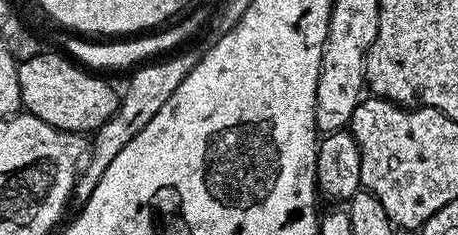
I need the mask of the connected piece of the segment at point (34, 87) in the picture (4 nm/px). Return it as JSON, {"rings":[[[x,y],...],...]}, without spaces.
{"rings":[[[39,51],[32,59],[19,64],[18,78],[25,112],[66,133],[86,135],[97,131],[117,111],[119,94],[116,89],[114,93],[108,82],[98,78],[101,76],[79,67],[59,53]]]}

